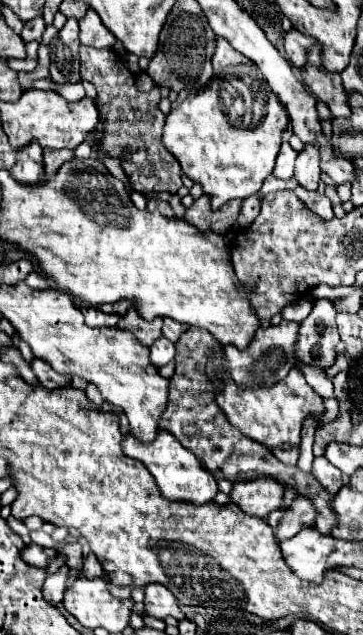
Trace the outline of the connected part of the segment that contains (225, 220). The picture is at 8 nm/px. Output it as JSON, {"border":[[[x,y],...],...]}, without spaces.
{"border":[[[202,195],[200,199],[196,199],[192,203],[190,209],[186,209],[184,219],[192,225],[196,225],[202,233],[218,233],[218,235],[226,235],[234,223],[238,221],[238,215],[242,211],[242,199],[234,199],[226,205],[222,205],[220,209],[212,209],[210,207],[210,197]]]}

